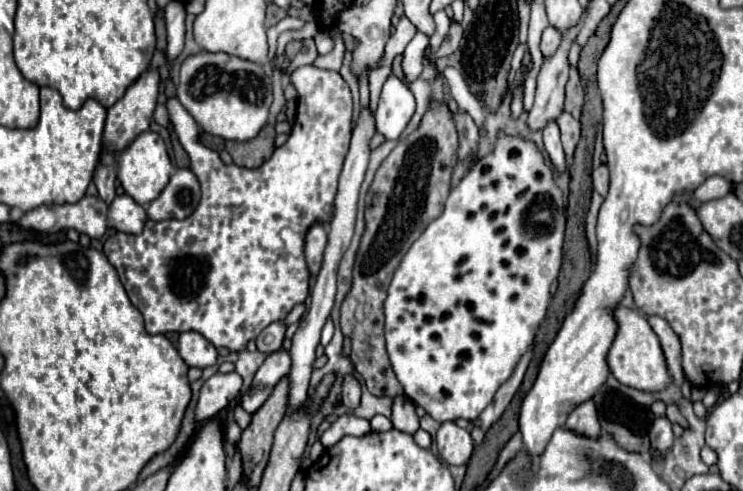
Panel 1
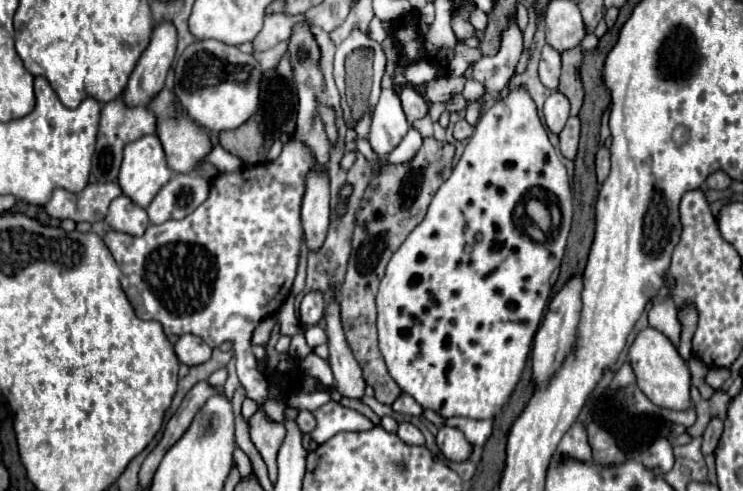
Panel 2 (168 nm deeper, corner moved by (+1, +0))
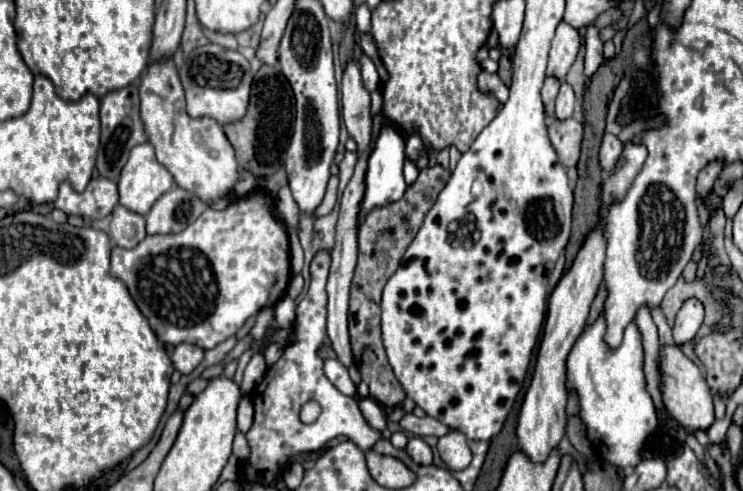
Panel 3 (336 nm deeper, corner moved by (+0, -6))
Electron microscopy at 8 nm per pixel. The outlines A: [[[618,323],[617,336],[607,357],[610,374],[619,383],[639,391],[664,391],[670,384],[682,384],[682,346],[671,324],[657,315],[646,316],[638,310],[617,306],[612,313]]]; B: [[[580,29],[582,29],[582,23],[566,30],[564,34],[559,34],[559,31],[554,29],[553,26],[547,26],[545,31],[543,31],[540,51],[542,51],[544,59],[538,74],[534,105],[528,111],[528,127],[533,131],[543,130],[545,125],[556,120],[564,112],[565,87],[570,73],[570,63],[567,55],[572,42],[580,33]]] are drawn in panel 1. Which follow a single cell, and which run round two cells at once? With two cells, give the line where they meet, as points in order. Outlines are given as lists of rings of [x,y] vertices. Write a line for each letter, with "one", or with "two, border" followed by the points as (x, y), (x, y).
A: two, border (648, 316), (648, 324), (662, 348), (672, 383)
B: two, border (562, 34), (556, 51), (544, 58)

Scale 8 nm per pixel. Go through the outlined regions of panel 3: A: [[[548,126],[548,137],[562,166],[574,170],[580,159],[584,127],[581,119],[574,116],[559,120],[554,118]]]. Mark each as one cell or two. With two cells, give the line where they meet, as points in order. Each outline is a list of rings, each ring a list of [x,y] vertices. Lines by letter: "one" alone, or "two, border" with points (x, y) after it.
A: one

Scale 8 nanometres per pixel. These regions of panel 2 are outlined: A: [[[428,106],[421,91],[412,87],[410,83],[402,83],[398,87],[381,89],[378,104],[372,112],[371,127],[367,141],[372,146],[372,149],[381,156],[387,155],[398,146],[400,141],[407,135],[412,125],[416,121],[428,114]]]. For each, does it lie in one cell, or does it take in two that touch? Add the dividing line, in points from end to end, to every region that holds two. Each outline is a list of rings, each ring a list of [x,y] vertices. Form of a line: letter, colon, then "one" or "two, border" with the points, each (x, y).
A: two, border (398, 87), (397, 91), (403, 112), (407, 120), (412, 124)

